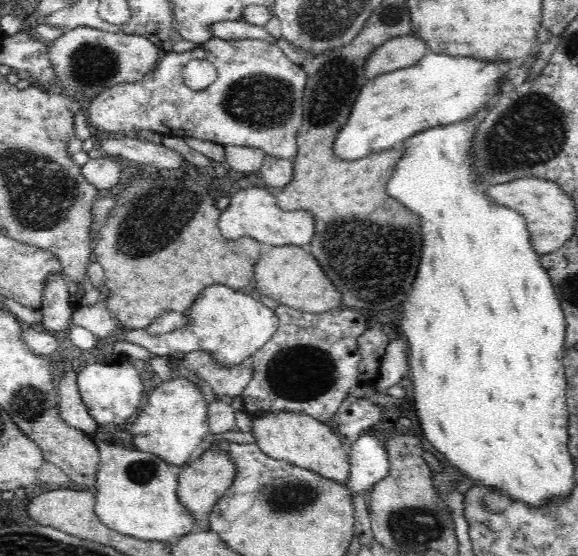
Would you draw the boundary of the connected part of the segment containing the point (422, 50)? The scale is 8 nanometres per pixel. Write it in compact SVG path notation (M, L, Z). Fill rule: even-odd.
M413 33L393 37L365 59L365 78L371 80L379 75L413 66L429 52L425 42Z

